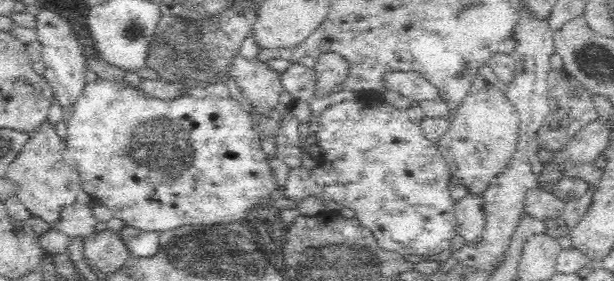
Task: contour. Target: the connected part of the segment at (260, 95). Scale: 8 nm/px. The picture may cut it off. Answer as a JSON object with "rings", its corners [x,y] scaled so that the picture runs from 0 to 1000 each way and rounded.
{"rings":[[[381,203],[375,260],[384,274],[391,342],[407,374],[446,384],[461,320],[458,256],[420,206]]]}

